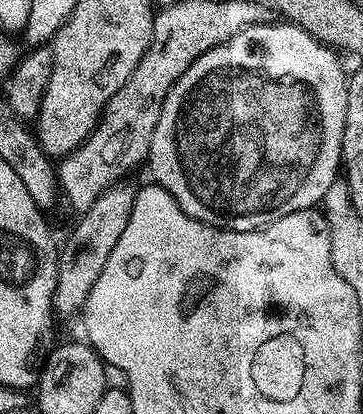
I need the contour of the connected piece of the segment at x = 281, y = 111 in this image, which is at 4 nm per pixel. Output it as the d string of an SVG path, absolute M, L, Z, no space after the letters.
M281 21L278 27L274 25L258 25L243 29L231 41L203 53L175 81L175 85L167 93L161 106L159 121L155 125L153 139L149 143L147 168L153 174L152 182L163 188L179 204L182 211L191 219L207 223L210 227L219 227L227 231L256 231L270 223L279 221L279 217L287 217L287 213L307 211L316 208L324 200L327 189L339 178L339 168L342 166L341 146L343 145L343 129L347 117L347 71L341 68L334 52L320 40L308 35L304 29L288 21Z

